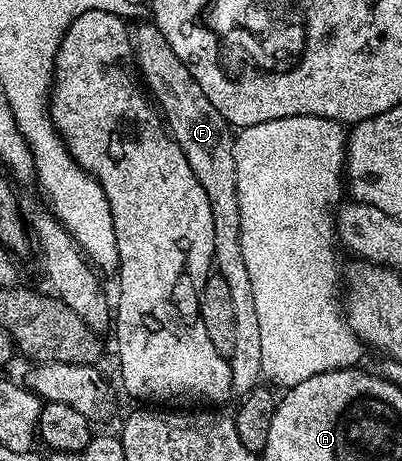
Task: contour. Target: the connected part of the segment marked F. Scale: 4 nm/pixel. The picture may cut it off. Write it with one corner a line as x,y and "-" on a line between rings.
145,19
141,25
133,24
130,32
132,34
132,56
135,68
150,94
151,100
158,106
166,128
172,138
182,147
186,159
190,163
190,171
202,183
202,191
206,191
206,199
210,199
210,215
214,215
214,262
215,272
222,279
226,279
230,287
230,299
234,306
234,351
228,358
228,366
232,372
232,391
236,395
245,395
255,389
262,381
262,335
258,332
258,307
254,299
254,291
257,286
252,282
252,273
248,270
248,261
244,258
244,245
240,242
240,236
244,233
244,217
240,214
240,201
242,194
238,191
238,171
234,163
234,151
232,142
234,140
233,126
206,99
202,87
198,87
198,79
190,75
186,63
174,55
174,47
166,43
166,35
151,20

